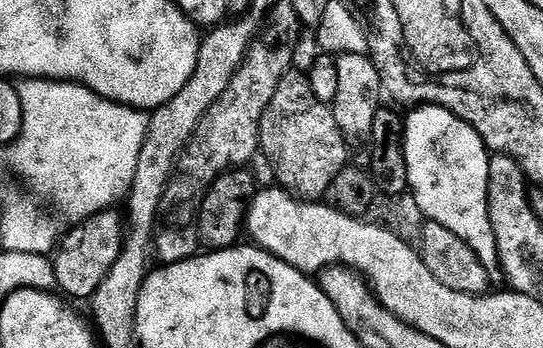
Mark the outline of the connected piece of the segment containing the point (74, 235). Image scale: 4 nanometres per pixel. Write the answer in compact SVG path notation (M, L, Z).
M107 209L89 215L83 223L70 228L62 236L53 252L52 262L58 282L57 290L63 296L71 300L89 300L106 279L106 274L112 269L112 265L116 265L118 255L124 246L124 219L123 216L121 219L116 212L117 210Z

